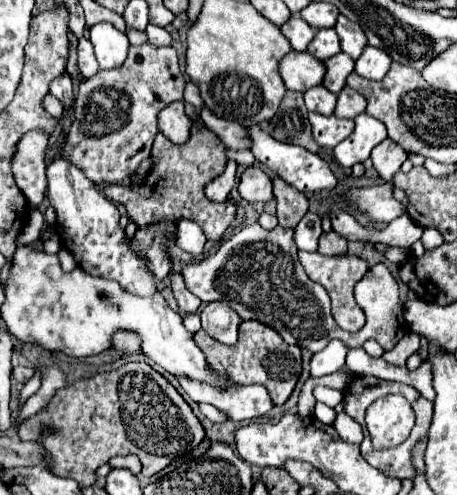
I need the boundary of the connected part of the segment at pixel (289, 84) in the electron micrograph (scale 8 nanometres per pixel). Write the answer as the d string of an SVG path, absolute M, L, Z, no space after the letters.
M291 51L287 57L283 57L279 71L285 81L285 87L291 91L301 91L301 93L321 85L325 77L323 61L311 57L307 51L305 53Z

